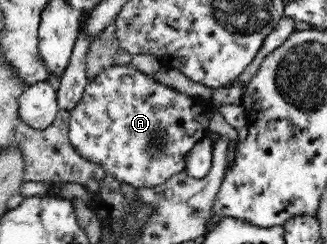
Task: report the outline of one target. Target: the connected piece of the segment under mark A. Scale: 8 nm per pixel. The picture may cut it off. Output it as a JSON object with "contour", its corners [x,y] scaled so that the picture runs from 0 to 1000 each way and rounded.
{"contour":[[[352,262],[260,348],[242,418],[214,451],[208,553],[229,623],[266,660],[309,668],[364,746],[388,746],[407,770],[462,770],[498,754],[529,713],[560,705],[572,627],[633,557],[627,471],[639,459],[642,439],[615,398],[566,393],[511,361],[398,262]]]}

